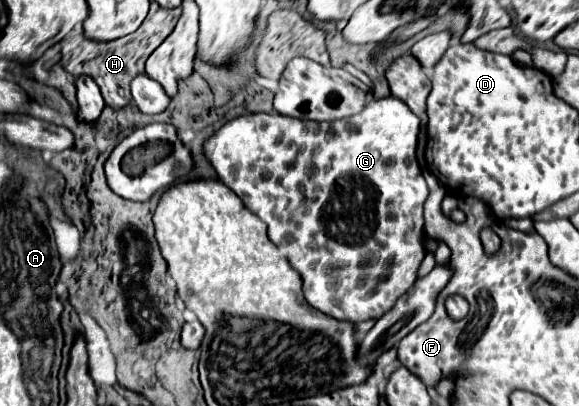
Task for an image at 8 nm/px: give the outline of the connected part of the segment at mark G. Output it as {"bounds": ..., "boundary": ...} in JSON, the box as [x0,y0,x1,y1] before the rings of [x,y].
{"bounds":[205,98,427,322],"boundary":[[[379,98],[371,100],[359,114],[347,118],[347,120],[333,120],[333,122],[315,122],[315,120],[299,120],[289,118],[277,112],[271,114],[243,114],[231,122],[227,122],[215,136],[211,136],[205,142],[205,154],[209,162],[215,166],[221,182],[229,186],[243,204],[257,214],[267,224],[269,240],[287,256],[291,266],[299,270],[303,276],[303,294],[307,302],[321,310],[323,314],[337,318],[337,320],[349,320],[349,322],[363,322],[369,318],[381,318],[395,300],[411,288],[411,284],[417,280],[417,268],[423,260],[423,200],[427,198],[427,184],[419,170],[417,158],[415,158],[415,146],[417,146],[417,134],[419,134],[419,118],[411,112],[411,108],[395,98]]]}

